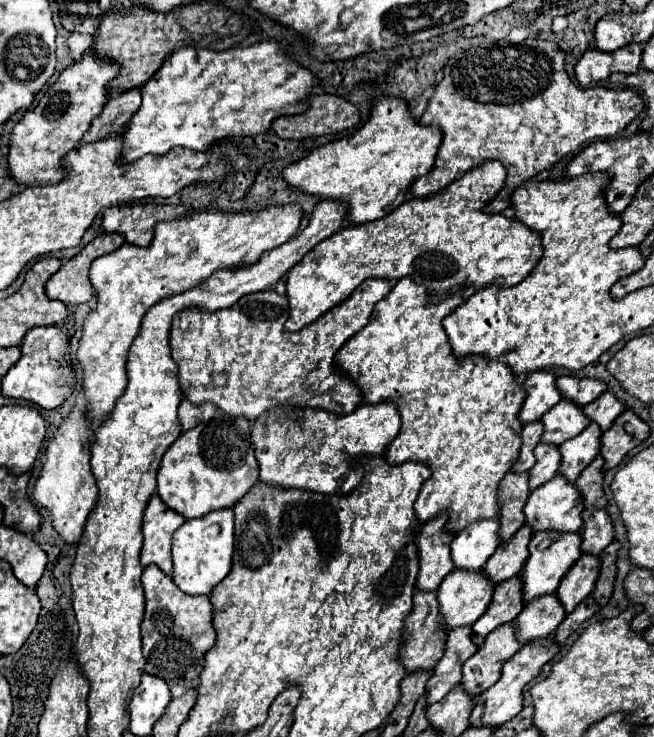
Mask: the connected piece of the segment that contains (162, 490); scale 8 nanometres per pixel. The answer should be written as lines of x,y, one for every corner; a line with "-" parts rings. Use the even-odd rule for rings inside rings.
219,411
211,421
181,433
165,451
157,473
157,495
161,501
185,519
195,519
217,509
231,509
259,481
249,431
249,421

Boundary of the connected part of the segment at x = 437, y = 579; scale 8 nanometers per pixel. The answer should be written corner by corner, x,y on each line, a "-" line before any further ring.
435,517
417,531
417,549
419,549
419,575
415,589
417,591
435,591
437,585
453,571
453,561
449,561
449,533
441,533
445,517

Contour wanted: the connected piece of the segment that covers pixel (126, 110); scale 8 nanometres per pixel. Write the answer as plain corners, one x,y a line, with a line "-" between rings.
139,87
123,91
117,97
113,95
107,101
103,113
97,119
93,119
93,125
89,127
89,133
85,133
83,141
91,143
91,141
107,137
109,133
119,131
121,127
125,127
129,123
129,117
133,117
133,113
137,113
139,105
141,105
141,89

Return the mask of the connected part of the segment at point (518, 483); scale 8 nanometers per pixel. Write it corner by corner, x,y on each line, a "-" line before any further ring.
507,473
499,483
499,539
509,541
525,523
521,513
527,497
527,473

